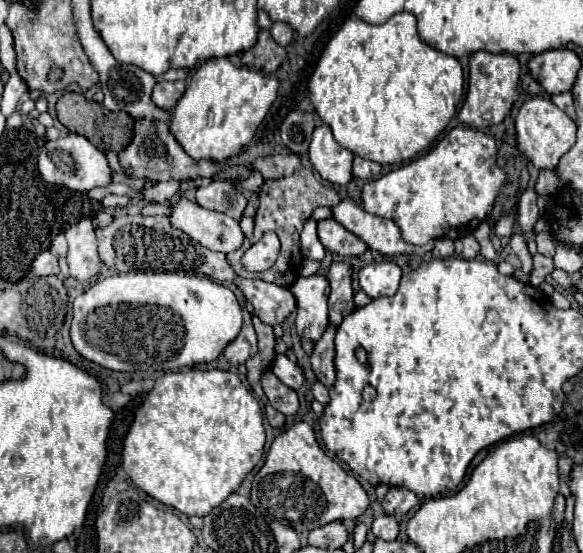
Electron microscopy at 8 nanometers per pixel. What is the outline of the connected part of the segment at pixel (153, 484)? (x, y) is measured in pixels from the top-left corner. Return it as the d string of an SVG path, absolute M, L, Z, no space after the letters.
M182 370L168 372L156 380L124 438L122 468L130 480L154 500L176 508L186 516L206 516L236 492L246 474L262 460L266 432L262 412L254 396L234 372L226 370Z

